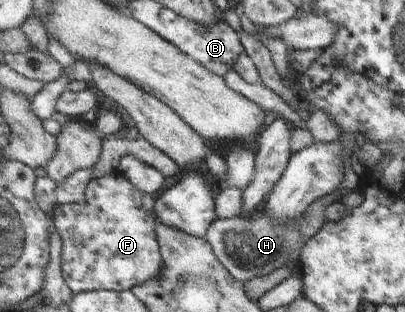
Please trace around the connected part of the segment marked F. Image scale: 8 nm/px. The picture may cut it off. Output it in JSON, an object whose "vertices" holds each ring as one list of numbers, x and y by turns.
{"vertices":[[118,170,113,175,92,179,87,185,86,204,59,204,52,212,56,232,62,240,62,274,74,293,93,291,121,292,131,290,161,276,165,260,162,259,161,244,157,240,153,202]]}

